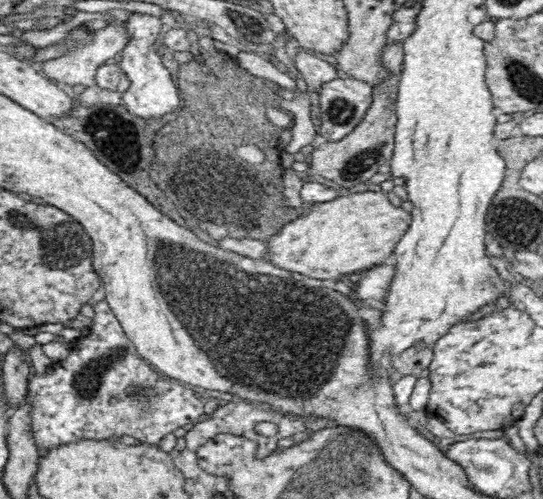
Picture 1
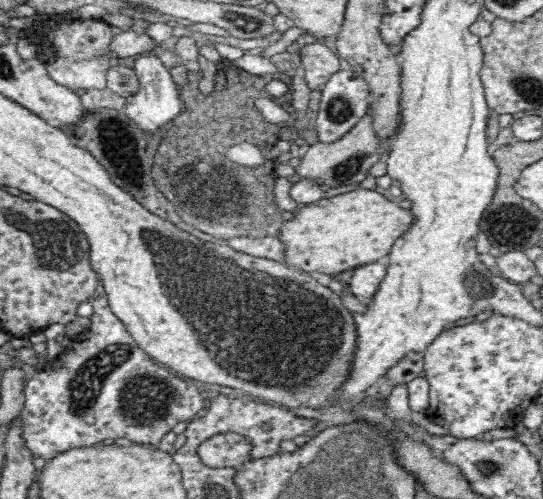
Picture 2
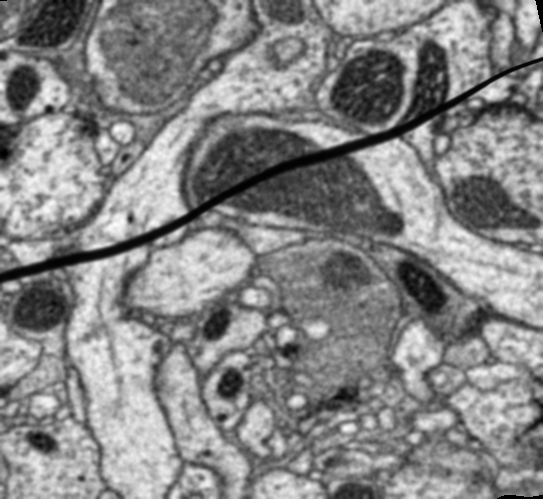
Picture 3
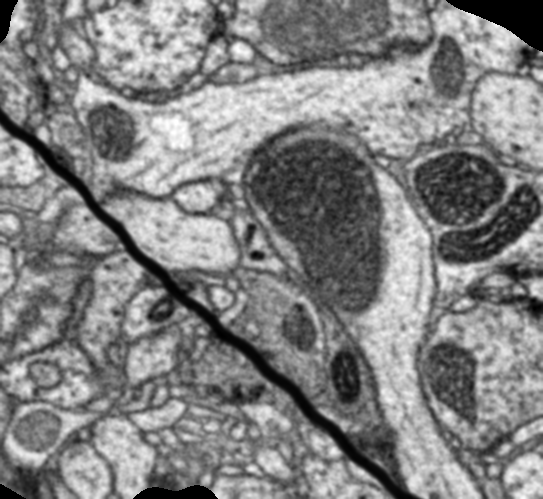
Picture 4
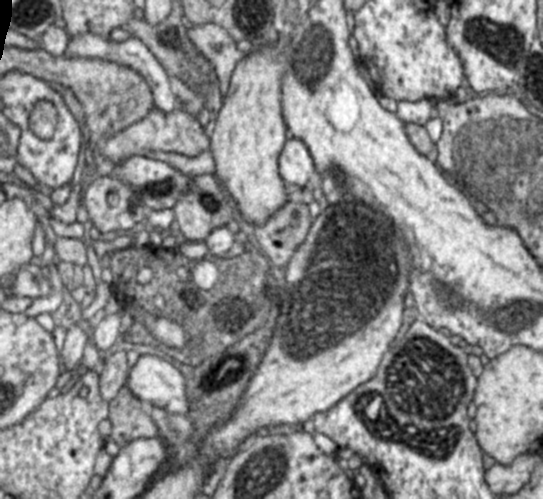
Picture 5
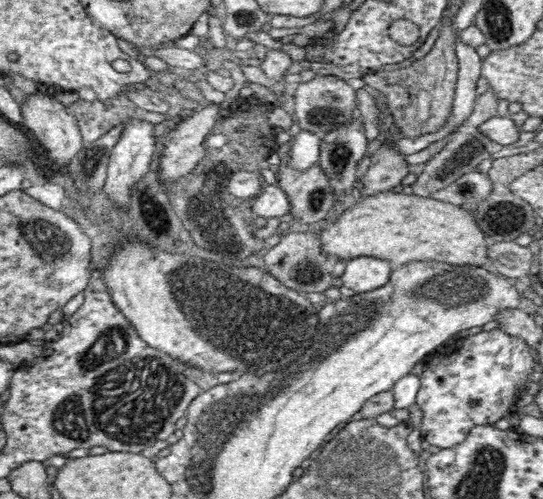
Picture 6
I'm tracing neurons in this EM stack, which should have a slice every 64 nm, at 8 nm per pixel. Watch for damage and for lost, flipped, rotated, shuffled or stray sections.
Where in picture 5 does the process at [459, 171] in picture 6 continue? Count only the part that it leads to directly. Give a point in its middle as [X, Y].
[169, 40]

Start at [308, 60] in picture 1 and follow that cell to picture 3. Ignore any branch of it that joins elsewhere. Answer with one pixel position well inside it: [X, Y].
[256, 425]

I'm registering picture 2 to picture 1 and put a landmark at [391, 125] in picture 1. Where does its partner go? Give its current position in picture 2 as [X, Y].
[389, 120]

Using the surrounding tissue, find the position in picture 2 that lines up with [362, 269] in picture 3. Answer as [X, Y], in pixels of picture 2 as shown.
[185, 204]

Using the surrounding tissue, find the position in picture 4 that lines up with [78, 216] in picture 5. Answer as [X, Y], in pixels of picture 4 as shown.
[147, 383]

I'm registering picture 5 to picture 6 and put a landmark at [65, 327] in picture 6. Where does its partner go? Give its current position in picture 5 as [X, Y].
[347, 451]

